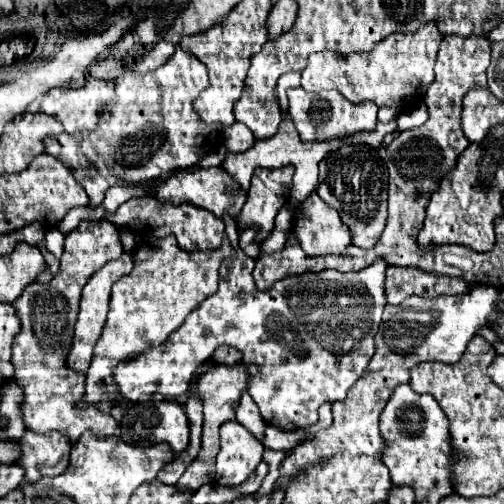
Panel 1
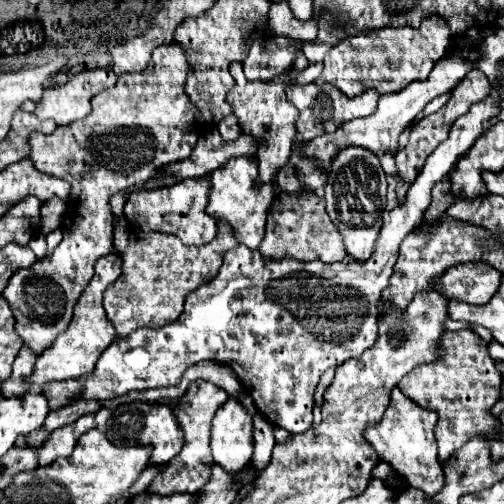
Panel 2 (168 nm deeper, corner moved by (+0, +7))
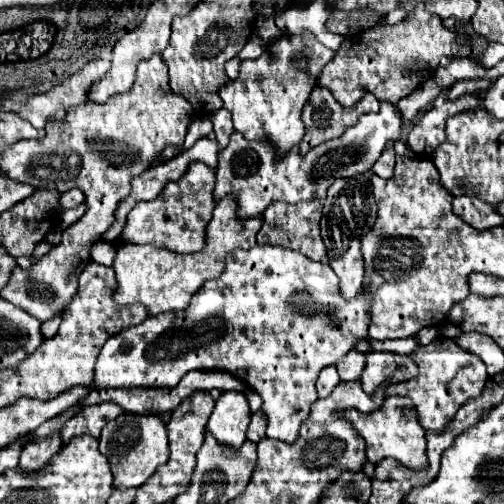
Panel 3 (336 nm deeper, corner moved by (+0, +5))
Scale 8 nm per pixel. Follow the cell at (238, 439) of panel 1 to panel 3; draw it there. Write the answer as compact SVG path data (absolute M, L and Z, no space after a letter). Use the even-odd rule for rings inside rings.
M222 392L208 420L208 430L216 436L218 442L240 448L240 444L246 440L250 416L252 412L244 392Z

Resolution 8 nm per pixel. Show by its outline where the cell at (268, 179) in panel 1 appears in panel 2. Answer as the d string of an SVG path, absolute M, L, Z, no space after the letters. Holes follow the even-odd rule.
M232 64L230 72L236 80L236 86L228 92L228 102L232 104L234 114L240 120L240 126L244 128L244 132L256 132L256 136L264 136L264 140L268 140L268 148L264 148L264 152L260 152L260 156L256 156L258 170L260 170L256 184L274 184L278 172L288 164L288 160L292 156L292 140L296 136L294 122L296 122L298 112L296 112L294 104L290 104L286 100L284 86L290 82L308 84L320 76L320 70L322 70L322 64L310 64L304 72L300 72L296 76L296 80L290 80L286 74L282 74L268 82L262 82L262 80L248 80L244 76L242 64Z

